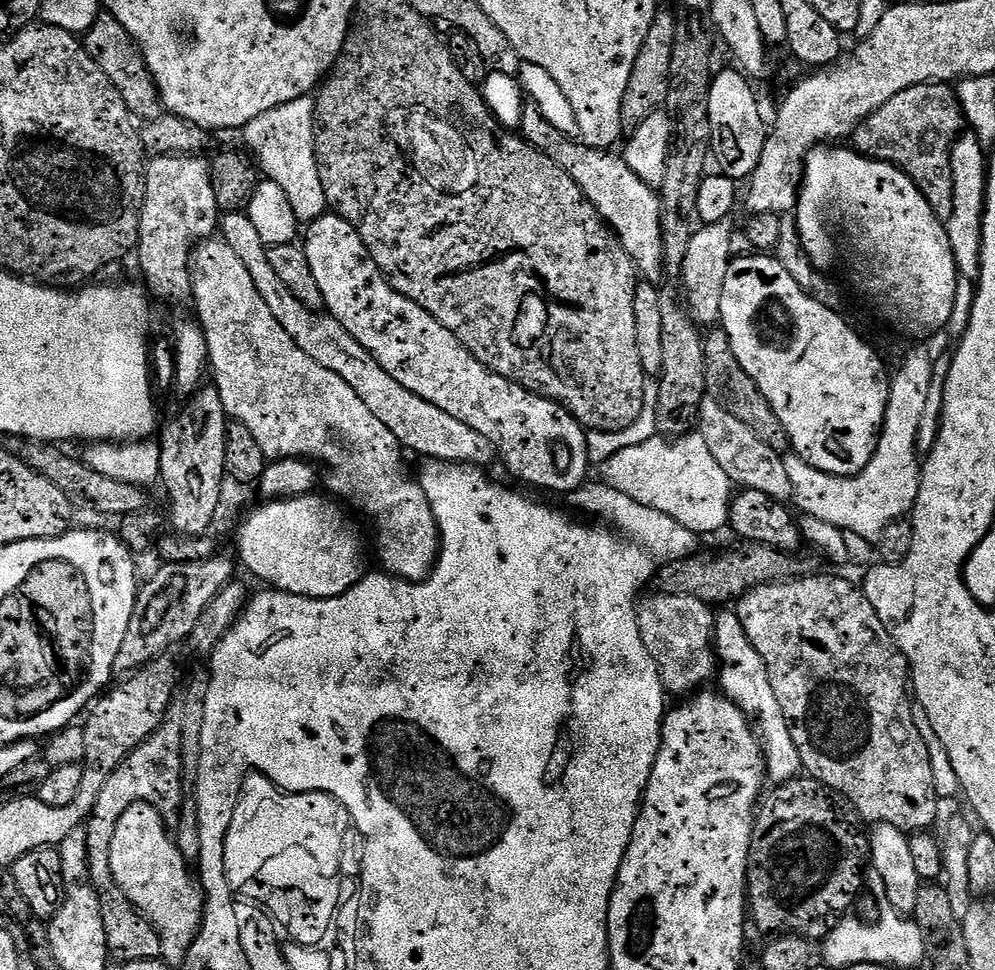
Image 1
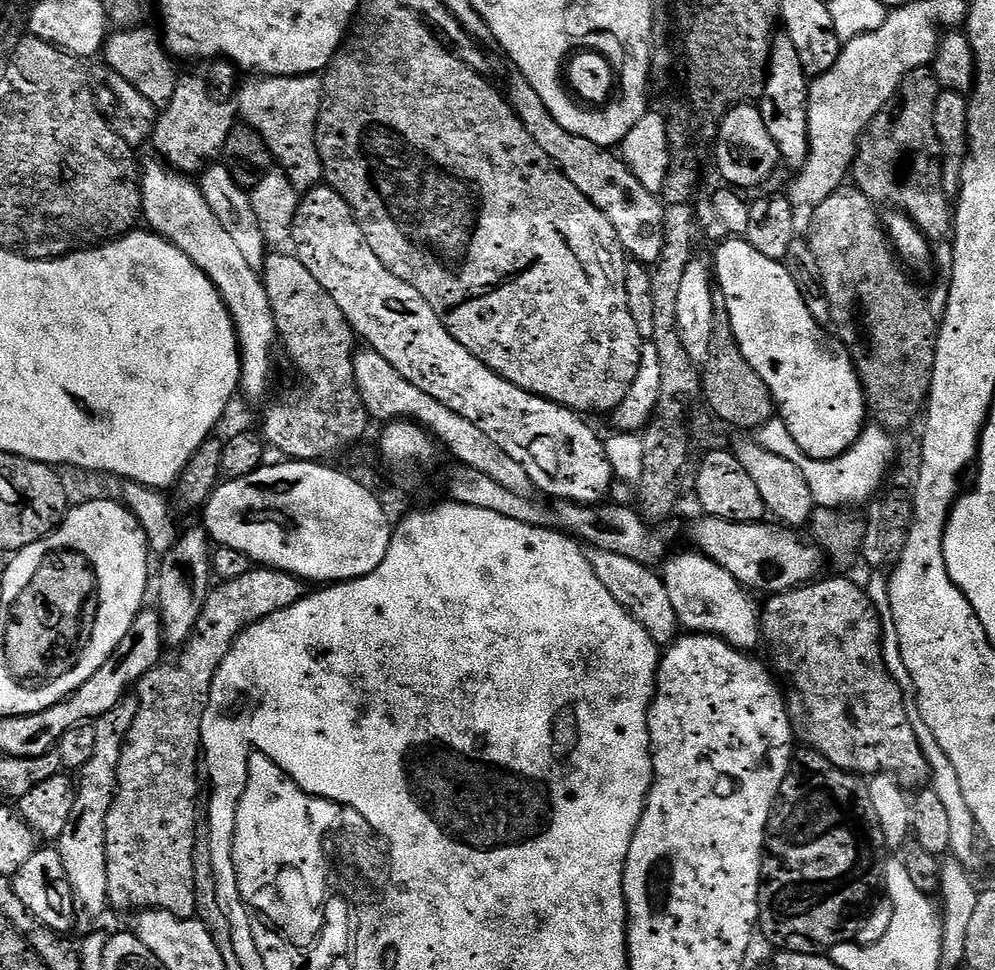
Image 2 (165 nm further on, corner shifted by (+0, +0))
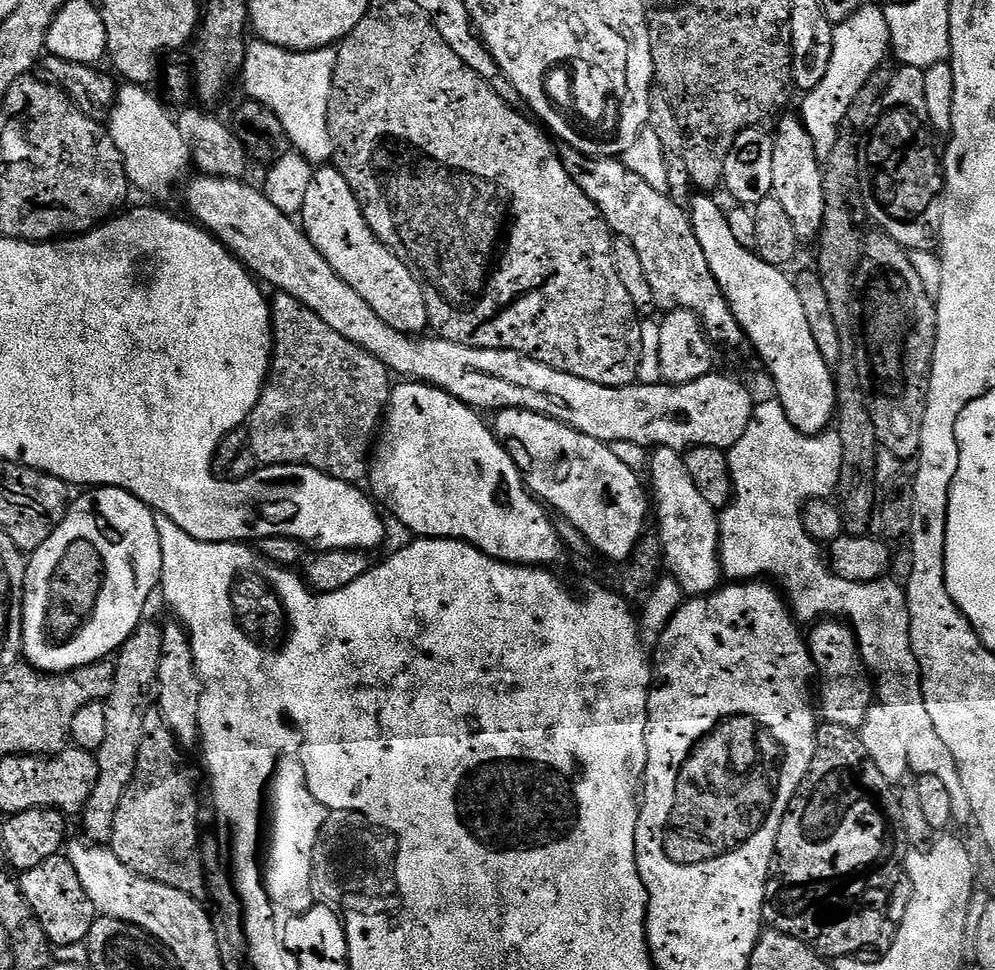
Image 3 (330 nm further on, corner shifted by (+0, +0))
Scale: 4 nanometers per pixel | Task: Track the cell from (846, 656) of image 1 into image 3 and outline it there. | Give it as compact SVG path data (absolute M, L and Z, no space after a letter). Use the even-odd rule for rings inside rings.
M836 618L819 621L809 632L812 633L807 633L806 636L808 652L812 656L812 667L818 677L818 684L820 680L819 715L829 724L859 729L868 709L874 703L874 684L866 675L864 662L856 645L855 632L847 623Z

